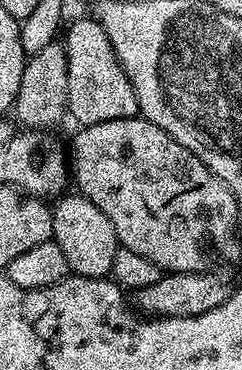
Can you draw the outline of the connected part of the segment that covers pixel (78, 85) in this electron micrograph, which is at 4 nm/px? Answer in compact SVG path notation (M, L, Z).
M96 18L77 19L64 32L67 65L67 99L68 114L78 119L78 124L88 125L115 121L116 119L132 119L138 114L135 89L107 37L103 33L103 25Z

